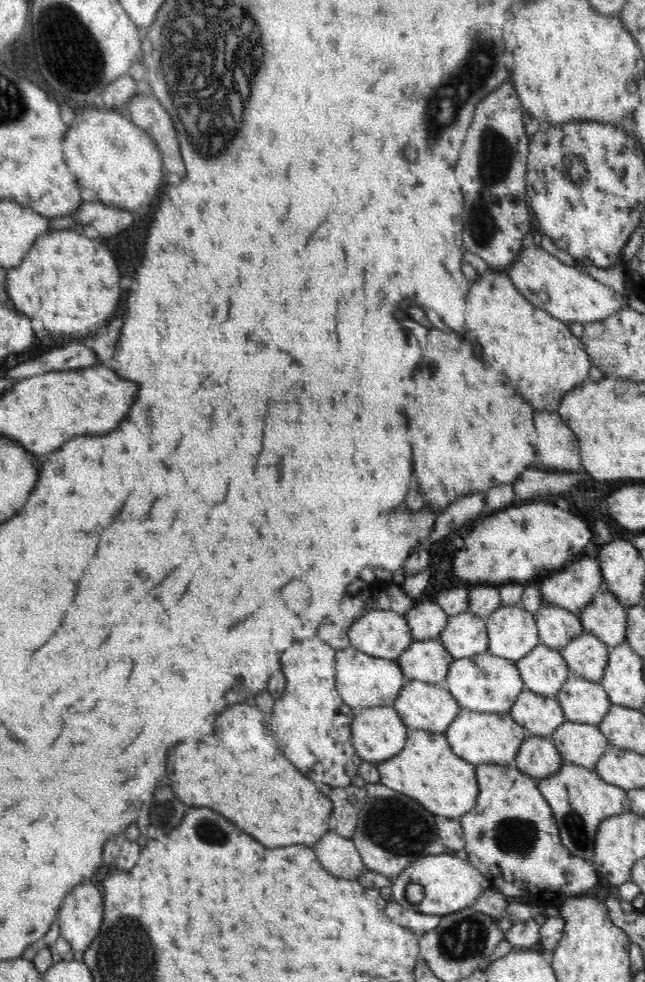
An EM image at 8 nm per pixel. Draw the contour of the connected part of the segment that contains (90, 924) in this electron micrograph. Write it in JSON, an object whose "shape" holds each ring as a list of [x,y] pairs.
{"shape":[[[76,886],[64,897],[58,911],[56,922],[60,925],[60,934],[77,951],[84,952],[96,938],[102,924],[102,912],[105,912],[103,895],[96,886]]]}

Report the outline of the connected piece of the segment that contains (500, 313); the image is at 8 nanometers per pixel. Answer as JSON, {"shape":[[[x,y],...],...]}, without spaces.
{"shape":[[[488,272],[480,280],[470,282],[466,296],[465,322],[468,332],[476,334],[488,362],[500,372],[512,390],[518,392],[526,402],[530,402],[536,411],[556,412],[563,396],[572,388],[588,380],[591,360],[581,339],[572,335],[568,324],[550,316],[545,310],[534,307],[527,298],[514,286],[508,275]]]}

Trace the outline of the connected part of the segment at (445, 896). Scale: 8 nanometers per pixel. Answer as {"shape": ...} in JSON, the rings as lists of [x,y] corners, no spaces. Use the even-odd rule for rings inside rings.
{"shape":[[[444,852],[413,860],[397,877],[393,878],[391,889],[392,898],[402,906],[420,911],[425,915],[444,916],[472,906],[485,886],[484,876],[468,859],[462,860],[452,852]],[[408,884],[423,886],[425,894],[421,903],[414,905],[406,899],[406,886]]]}

